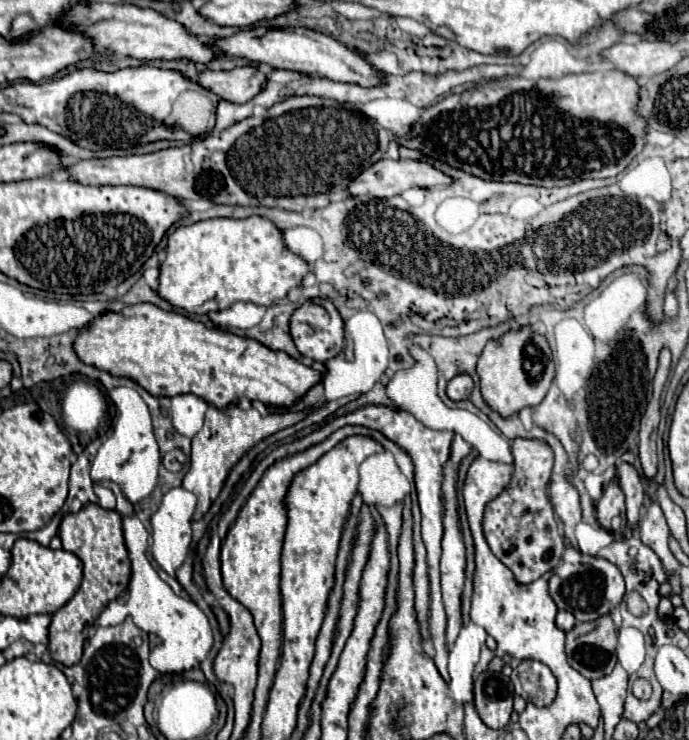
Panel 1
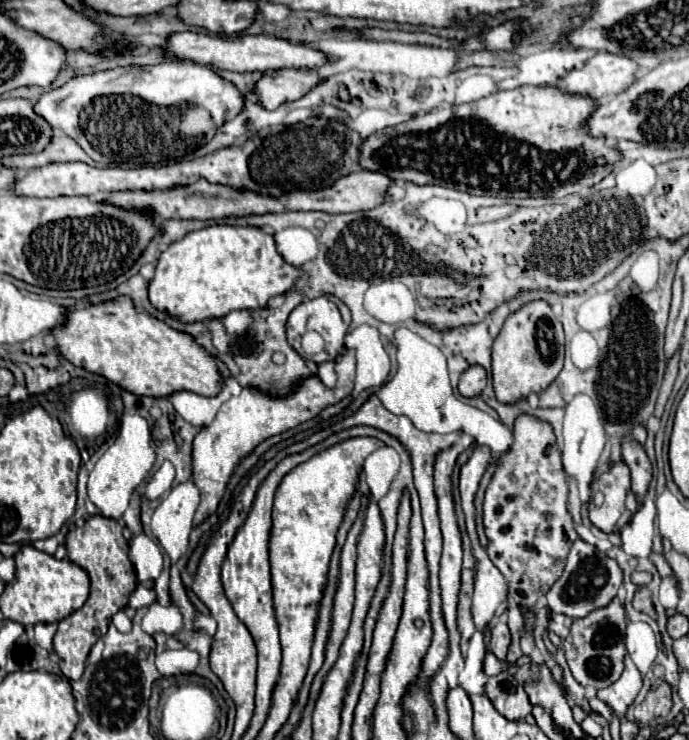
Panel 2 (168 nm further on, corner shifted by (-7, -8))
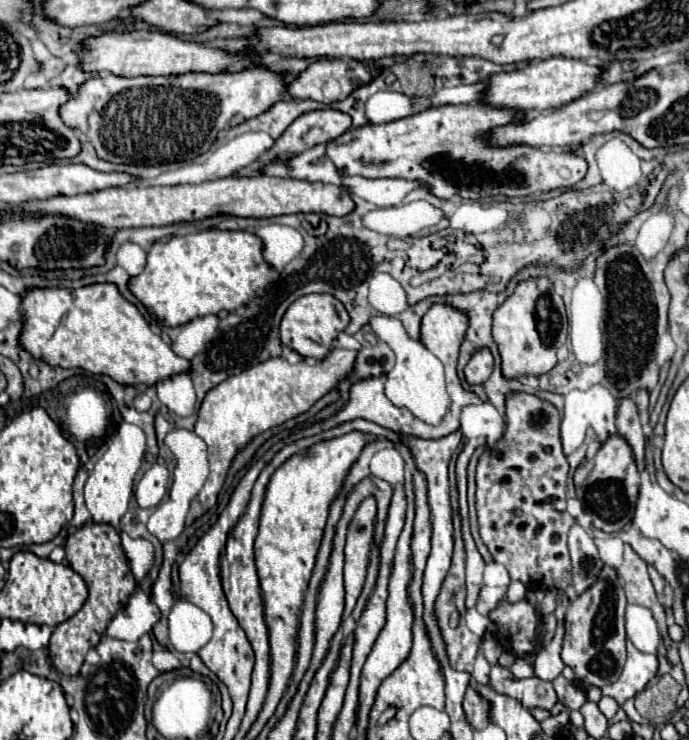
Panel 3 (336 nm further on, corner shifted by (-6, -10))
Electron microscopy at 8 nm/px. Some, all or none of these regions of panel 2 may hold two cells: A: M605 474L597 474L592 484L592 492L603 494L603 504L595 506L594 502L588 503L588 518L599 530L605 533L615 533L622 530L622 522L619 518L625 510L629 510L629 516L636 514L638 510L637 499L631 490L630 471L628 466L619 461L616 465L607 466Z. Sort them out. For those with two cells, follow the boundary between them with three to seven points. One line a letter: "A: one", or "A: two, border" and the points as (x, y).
A: one

